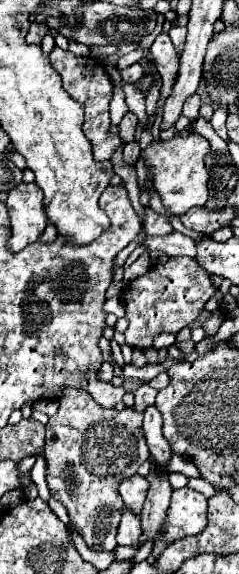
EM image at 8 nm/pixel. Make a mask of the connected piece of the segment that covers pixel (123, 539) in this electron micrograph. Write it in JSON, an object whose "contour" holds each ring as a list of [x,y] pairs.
{"contour":[[[124,509],[124,515],[122,515],[122,521],[120,521],[120,527],[118,527],[118,535],[116,535],[118,545],[138,547],[140,535],[142,535],[140,519],[134,513],[130,513],[128,509]]]}

